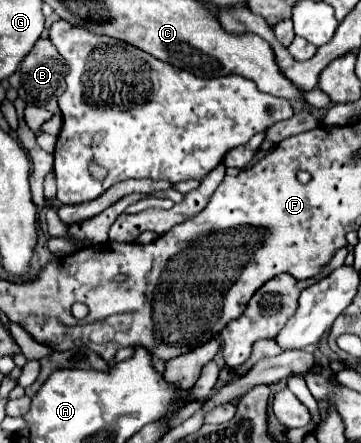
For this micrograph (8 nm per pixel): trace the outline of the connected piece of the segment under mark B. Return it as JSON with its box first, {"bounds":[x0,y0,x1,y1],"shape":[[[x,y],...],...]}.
{"bounds":[18,37,66,113],"shape":[[[42,37],[36,41],[36,47],[24,57],[22,69],[22,83],[18,89],[18,97],[24,99],[28,105],[36,103],[36,107],[44,107],[58,113],[58,91],[64,91],[64,77],[66,65],[52,43]]]}

